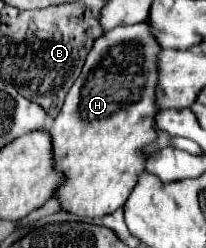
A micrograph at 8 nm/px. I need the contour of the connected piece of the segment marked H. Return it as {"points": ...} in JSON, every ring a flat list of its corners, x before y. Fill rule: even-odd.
{"points":[[146,23,138,25,122,25,102,33,100,39,94,41,92,51,86,57,80,77,70,87,62,111,54,119,48,129,52,137,52,157,54,169,62,173,64,181,56,189,56,199,60,201,62,211,78,215,82,219,98,219,114,213,124,205,132,187,136,185,136,177,144,171,144,147,156,139,154,131,154,87,156,87,156,63,158,63,160,45,150,35]]}

